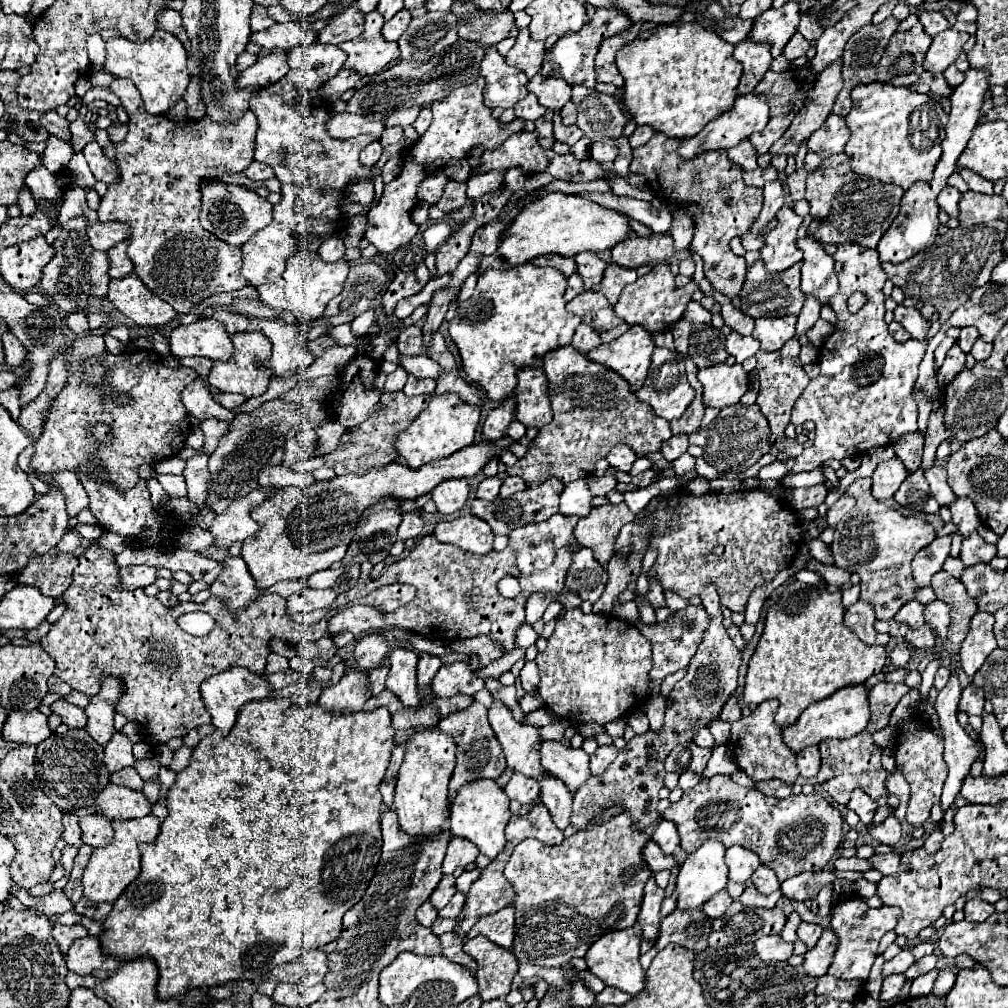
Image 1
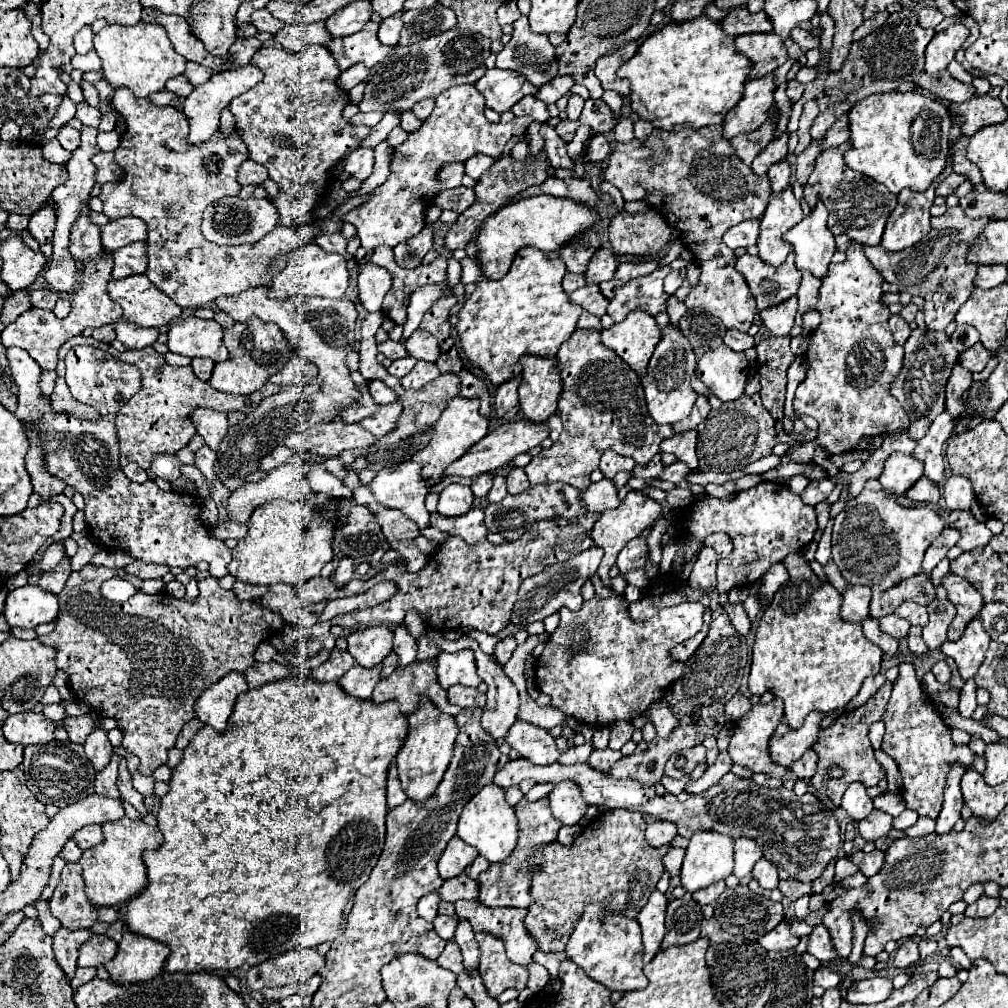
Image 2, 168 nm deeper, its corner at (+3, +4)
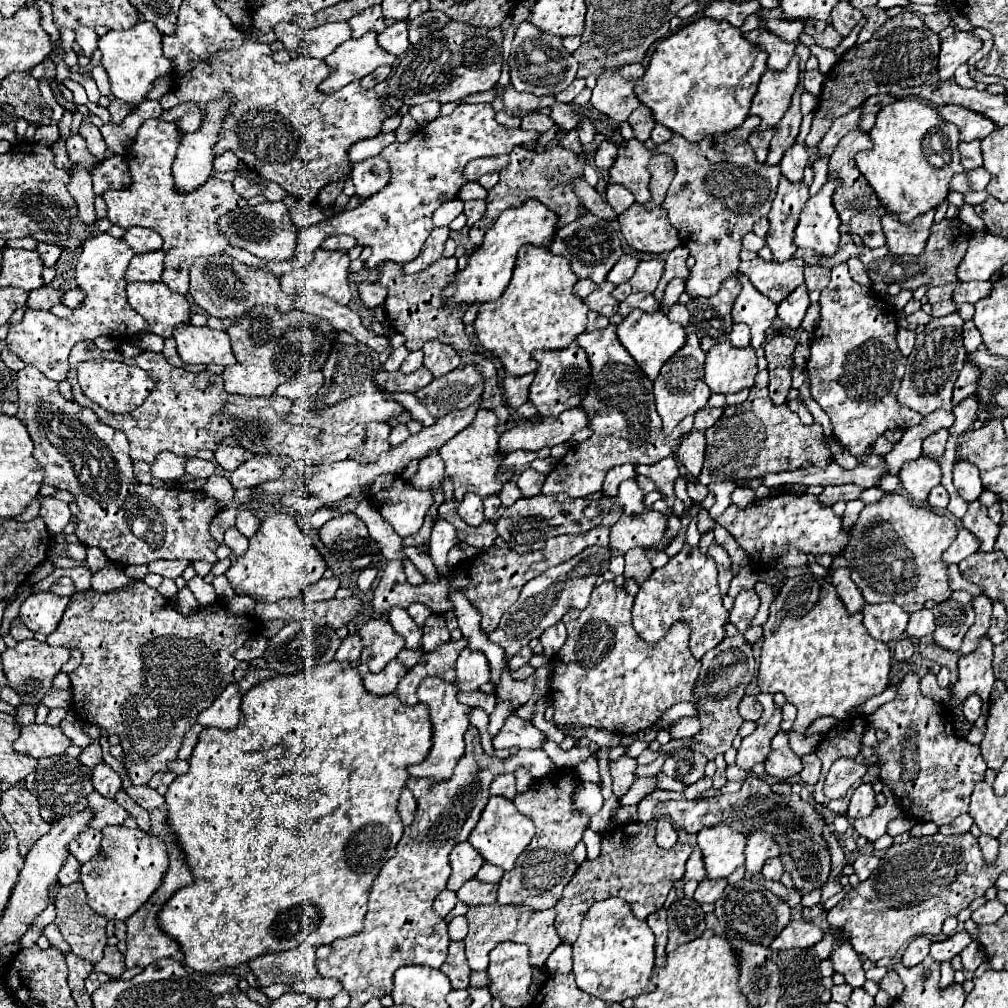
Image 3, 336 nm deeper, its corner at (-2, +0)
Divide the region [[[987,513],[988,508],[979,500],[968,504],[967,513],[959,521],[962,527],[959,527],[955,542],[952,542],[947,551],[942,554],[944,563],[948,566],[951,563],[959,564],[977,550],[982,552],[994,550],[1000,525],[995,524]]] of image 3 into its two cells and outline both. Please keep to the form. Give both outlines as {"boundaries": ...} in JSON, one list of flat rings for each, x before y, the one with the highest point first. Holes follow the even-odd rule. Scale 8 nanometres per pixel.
{"boundaries":[[[979,500,971,501,968,504,968,511,965,516,960,519,961,526,969,530,972,535,978,537,980,542,979,551,991,552,994,550,997,534,999,534,999,524,995,524,989,517,988,508,979,502]],[[959,527,959,533,955,542,952,542,952,545,947,548,947,551,942,554,943,562,948,566,951,565,951,563,959,564,965,557,976,553,979,548,980,542,978,537,972,535,972,533,964,529,964,527]]]}

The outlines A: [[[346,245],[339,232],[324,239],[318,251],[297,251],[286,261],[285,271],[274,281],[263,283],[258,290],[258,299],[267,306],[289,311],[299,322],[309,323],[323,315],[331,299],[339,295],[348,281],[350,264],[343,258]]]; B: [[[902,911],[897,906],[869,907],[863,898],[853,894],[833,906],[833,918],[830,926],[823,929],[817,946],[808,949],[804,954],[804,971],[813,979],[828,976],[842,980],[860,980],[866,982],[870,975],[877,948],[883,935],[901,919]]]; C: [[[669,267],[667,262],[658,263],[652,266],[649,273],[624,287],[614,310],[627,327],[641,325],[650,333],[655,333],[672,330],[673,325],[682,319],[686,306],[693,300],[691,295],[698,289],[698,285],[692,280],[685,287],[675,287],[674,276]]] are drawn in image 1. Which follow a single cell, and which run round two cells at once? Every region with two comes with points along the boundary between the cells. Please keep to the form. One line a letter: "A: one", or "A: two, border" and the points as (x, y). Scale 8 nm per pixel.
A: two, border (317, 252), (326, 261), (343, 259)
B: two, border (830, 926), (836, 935), (837, 947), (826, 971), (827, 974)
C: one

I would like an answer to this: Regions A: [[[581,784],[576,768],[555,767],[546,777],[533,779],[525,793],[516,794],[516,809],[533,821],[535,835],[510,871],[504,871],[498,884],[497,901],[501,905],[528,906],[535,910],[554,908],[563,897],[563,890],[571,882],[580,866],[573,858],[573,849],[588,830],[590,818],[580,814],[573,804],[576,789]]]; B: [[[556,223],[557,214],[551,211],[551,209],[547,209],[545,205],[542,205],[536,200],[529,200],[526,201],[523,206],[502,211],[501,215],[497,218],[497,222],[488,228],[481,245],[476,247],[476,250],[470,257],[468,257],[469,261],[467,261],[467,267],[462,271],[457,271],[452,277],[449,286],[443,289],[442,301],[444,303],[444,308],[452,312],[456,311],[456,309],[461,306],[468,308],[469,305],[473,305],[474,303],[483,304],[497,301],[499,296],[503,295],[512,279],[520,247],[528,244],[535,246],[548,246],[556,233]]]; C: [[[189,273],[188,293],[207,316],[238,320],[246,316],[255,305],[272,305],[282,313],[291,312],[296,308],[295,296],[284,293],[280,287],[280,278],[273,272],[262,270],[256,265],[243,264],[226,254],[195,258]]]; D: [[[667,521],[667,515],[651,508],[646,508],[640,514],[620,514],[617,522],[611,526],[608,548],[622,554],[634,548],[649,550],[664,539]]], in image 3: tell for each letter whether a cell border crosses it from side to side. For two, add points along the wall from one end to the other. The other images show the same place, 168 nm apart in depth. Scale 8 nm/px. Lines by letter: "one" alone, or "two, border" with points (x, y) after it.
A: one
B: one
C: one
D: one

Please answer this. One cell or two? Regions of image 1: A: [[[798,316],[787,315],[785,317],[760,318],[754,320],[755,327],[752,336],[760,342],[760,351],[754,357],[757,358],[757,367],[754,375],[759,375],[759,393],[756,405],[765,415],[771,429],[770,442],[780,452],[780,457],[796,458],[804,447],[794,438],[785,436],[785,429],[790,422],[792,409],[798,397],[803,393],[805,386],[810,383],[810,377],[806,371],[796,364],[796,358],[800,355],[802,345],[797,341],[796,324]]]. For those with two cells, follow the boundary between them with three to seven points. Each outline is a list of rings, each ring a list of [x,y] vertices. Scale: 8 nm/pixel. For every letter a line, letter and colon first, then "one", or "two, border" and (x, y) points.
A: two, border (796, 337), (787, 340), (777, 349), (760, 350)

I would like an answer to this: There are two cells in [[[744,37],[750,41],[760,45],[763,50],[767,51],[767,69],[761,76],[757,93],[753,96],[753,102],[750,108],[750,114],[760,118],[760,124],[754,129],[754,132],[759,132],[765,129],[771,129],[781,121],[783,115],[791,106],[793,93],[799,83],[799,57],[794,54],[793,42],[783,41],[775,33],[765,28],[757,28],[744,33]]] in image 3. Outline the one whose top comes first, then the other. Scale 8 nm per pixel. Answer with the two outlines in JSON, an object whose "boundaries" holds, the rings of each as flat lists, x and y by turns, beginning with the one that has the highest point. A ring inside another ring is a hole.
{"boundaries":[[[757,28,744,33,744,37,750,41,760,45,763,50,767,51,767,67,771,70,780,71,788,65,791,56,794,55,793,42,783,41,775,33,765,28]],[[794,54,785,69,765,70,750,108,750,114,760,118,760,124,754,132,771,129,781,121,798,87,799,68,799,57]]]}

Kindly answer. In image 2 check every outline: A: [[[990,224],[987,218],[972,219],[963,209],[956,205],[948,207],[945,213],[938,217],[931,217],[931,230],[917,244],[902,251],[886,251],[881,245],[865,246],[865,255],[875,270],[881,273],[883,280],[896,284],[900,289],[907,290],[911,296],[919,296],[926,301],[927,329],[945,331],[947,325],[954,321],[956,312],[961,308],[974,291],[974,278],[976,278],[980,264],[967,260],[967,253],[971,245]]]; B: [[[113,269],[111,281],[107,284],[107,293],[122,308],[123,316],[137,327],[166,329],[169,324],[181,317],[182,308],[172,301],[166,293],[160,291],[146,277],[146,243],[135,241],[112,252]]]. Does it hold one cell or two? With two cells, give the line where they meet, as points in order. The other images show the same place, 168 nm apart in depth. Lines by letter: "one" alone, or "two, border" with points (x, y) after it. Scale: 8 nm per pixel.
A: one
B: two, border (144, 274), (136, 273), (113, 279)

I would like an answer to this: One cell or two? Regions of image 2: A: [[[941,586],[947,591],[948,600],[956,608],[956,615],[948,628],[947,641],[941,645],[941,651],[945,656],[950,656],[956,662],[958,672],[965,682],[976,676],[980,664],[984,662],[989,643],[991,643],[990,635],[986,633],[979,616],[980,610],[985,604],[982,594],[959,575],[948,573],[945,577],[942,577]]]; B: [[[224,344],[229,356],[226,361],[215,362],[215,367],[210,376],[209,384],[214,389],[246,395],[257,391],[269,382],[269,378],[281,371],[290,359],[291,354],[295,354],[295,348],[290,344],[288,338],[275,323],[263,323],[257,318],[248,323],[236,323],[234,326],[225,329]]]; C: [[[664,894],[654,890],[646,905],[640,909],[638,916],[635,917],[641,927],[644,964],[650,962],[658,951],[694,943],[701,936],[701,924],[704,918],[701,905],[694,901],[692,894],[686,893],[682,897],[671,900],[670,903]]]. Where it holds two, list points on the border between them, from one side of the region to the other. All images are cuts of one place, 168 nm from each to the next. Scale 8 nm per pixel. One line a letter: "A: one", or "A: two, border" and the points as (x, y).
A: two, border (978, 616), (974, 616), (967, 623), (965, 629), (956, 640), (947, 641)
B: one
C: two, border (668, 902), (664, 914), (665, 933), (660, 941), (660, 950)

